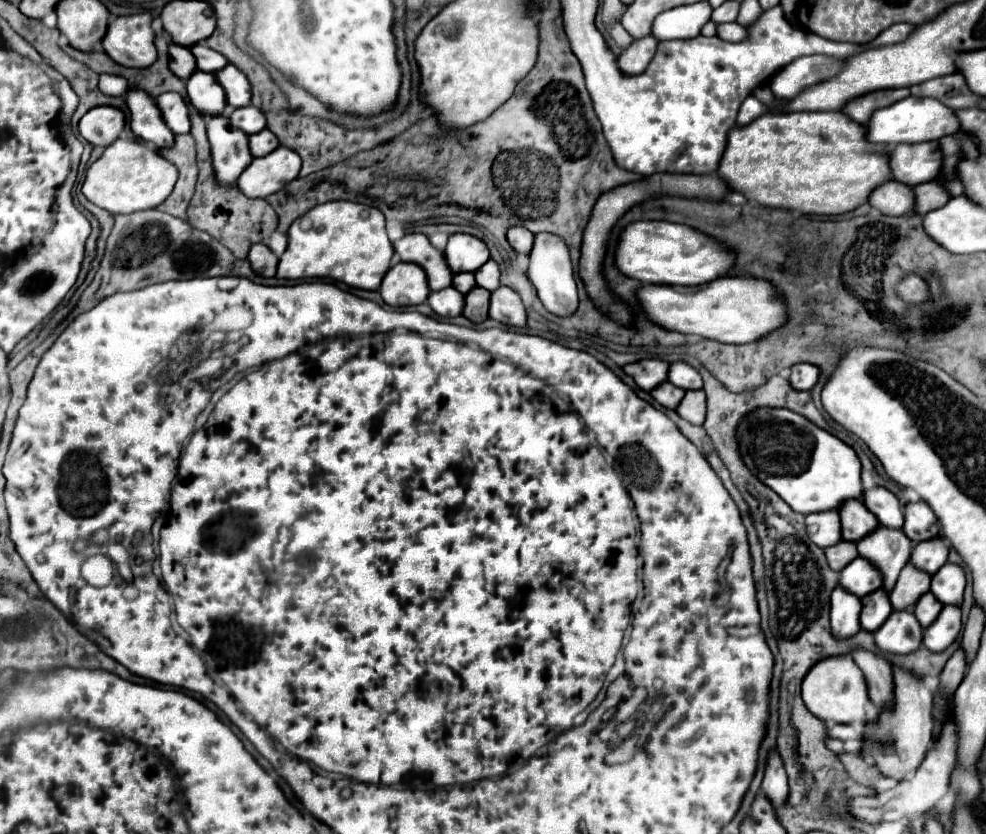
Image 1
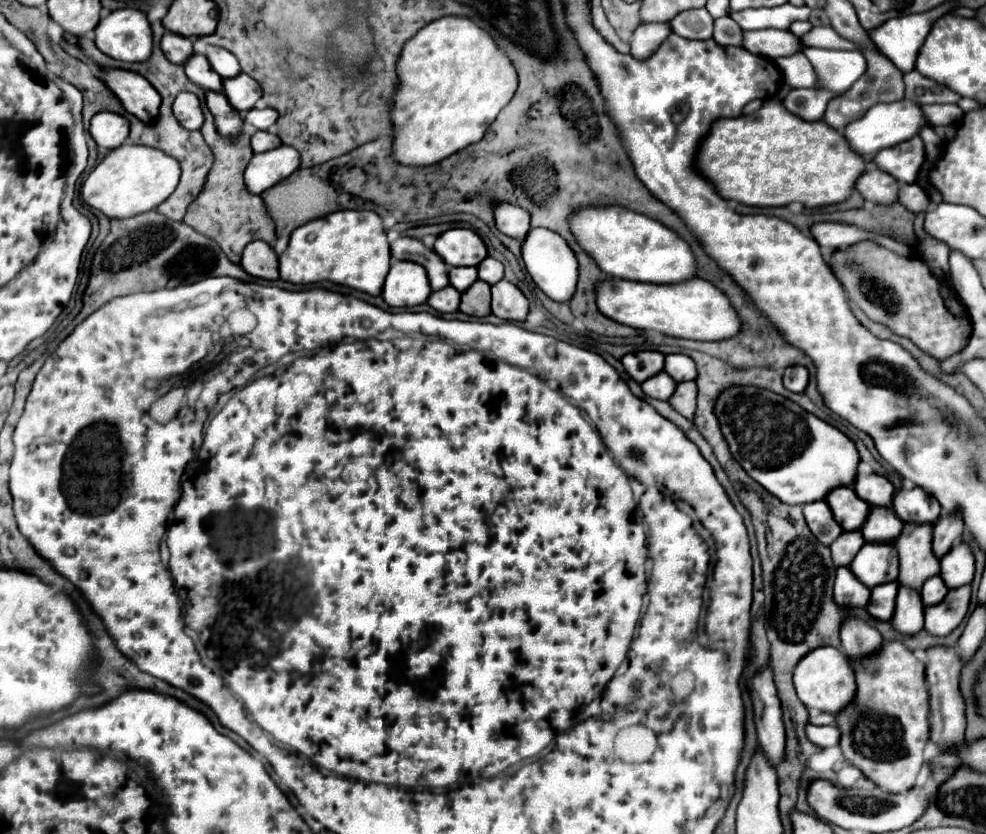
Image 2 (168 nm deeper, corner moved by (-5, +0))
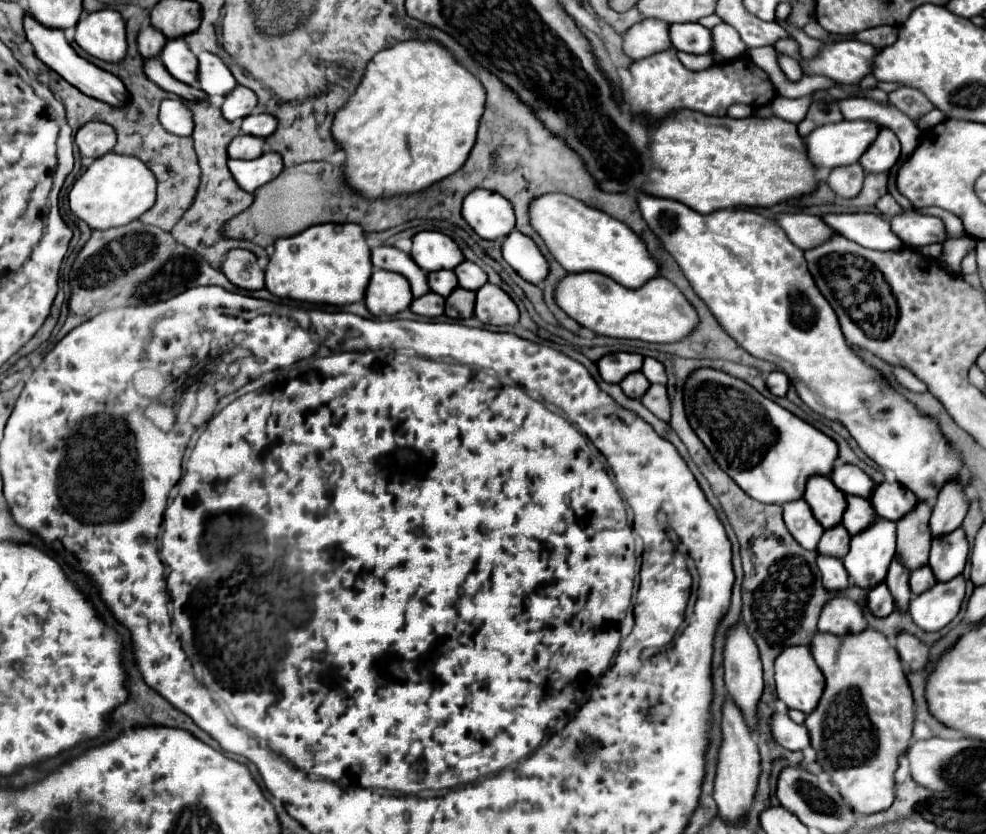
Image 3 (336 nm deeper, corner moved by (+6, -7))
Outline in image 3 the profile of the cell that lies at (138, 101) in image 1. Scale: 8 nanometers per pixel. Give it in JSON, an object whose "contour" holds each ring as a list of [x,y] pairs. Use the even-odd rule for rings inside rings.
{"contour":[[[25,14],[25,18],[23,18],[23,30],[25,30],[27,40],[33,44],[35,54],[37,54],[51,70],[55,70],[61,78],[65,78],[69,84],[73,84],[75,88],[79,88],[83,94],[87,94],[87,96],[91,96],[91,98],[97,98],[97,100],[103,100],[103,102],[107,102],[107,104],[111,104],[111,106],[121,106],[121,104],[127,102],[127,90],[125,90],[123,82],[121,82],[117,76],[109,74],[109,72],[97,68],[95,64],[91,64],[89,60],[81,58],[81,56],[71,48],[71,44],[65,40],[63,30],[59,30],[59,28],[47,28],[47,26],[35,22],[33,16],[29,16],[29,14]]]}

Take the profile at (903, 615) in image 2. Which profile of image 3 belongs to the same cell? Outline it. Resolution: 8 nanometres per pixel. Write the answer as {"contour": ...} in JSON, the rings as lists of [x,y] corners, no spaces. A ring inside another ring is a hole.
{"contour":[[[895,556],[891,566],[889,566],[889,574],[887,574],[885,582],[887,582],[887,586],[889,586],[889,590],[891,590],[893,598],[895,598],[897,608],[901,608],[901,610],[907,610],[907,602],[911,598],[909,576],[911,576],[909,568]]]}

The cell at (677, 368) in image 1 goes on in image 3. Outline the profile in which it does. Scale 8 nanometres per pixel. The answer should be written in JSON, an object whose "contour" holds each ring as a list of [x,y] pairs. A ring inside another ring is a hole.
{"contour":[[[645,358],[641,372],[643,372],[645,378],[647,378],[649,382],[653,382],[653,384],[665,384],[665,382],[667,382],[665,368],[663,368],[661,362],[657,362],[655,358]]]}

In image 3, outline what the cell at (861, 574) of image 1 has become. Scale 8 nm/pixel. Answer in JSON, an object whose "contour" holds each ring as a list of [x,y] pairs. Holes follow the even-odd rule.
{"contour":[[[875,518],[875,522],[867,526],[867,530],[861,530],[861,534],[851,538],[851,550],[843,558],[843,564],[849,576],[853,578],[855,586],[873,588],[885,580],[893,556],[895,556],[895,524],[883,518]]]}

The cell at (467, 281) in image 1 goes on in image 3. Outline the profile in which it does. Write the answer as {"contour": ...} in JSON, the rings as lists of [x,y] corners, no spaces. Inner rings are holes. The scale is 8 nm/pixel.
{"contour":[[[453,270],[429,272],[429,274],[427,274],[427,284],[429,284],[431,292],[447,298],[447,296],[457,288],[457,276],[453,274]]]}

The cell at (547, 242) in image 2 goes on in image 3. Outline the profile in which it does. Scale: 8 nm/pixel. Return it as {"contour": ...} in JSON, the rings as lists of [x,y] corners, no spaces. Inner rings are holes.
{"contour":[[[513,230],[511,234],[507,234],[503,238],[501,254],[503,254],[503,260],[521,278],[525,278],[531,284],[539,284],[549,272],[547,260],[543,258],[543,254],[535,246],[535,242],[517,230]]]}

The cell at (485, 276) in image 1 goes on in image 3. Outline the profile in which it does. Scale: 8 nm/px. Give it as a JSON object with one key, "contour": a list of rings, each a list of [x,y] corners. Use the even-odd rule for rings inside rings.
{"contour":[[[463,260],[453,272],[457,274],[459,286],[465,288],[465,290],[473,290],[475,292],[487,282],[487,274],[475,262],[469,262],[469,260]]]}

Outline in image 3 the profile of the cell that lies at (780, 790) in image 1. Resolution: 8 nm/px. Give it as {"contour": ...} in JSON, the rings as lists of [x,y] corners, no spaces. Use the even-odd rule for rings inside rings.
{"contour":[[[737,622],[731,626],[725,634],[725,646],[723,646],[723,670],[725,670],[725,686],[729,696],[741,706],[741,712],[747,718],[749,728],[755,728],[757,720],[757,702],[763,692],[763,670],[761,670],[761,660],[759,660],[759,650],[747,632],[747,626],[743,622]]]}

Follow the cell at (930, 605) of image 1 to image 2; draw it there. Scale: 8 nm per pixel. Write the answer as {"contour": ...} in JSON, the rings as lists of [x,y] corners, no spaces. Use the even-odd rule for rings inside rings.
{"contour":[[[936,575],[934,579],[928,579],[920,591],[920,597],[922,597],[922,603],[926,607],[932,607],[936,603],[940,603],[944,599],[944,595],[948,593],[948,589],[944,587],[944,581]]]}

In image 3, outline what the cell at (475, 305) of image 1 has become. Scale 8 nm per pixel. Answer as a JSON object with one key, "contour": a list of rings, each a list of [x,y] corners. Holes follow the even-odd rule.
{"contour":[[[455,288],[445,300],[445,314],[453,320],[467,320],[473,316],[475,292],[465,288]]]}

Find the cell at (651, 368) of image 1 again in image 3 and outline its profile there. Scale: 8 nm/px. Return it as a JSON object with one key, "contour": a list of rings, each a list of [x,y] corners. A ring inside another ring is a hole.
{"contour":[[[613,352],[613,354],[605,354],[601,360],[597,360],[597,368],[605,382],[617,384],[627,374],[641,370],[641,360],[643,360],[641,354]]]}

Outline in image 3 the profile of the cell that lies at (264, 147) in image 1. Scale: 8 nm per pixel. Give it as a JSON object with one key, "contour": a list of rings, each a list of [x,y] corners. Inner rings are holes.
{"contour":[[[239,134],[233,138],[233,142],[229,144],[227,152],[229,158],[239,158],[239,160],[253,160],[257,156],[263,154],[263,142],[257,136],[247,136],[247,134]]]}

